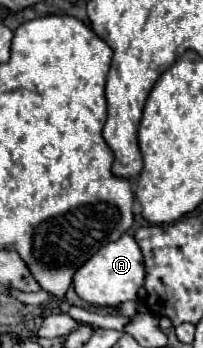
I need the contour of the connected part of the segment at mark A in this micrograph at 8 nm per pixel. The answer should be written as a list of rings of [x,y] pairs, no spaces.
[[[124,234],[118,242],[110,242],[100,248],[78,272],[74,274],[74,288],[78,296],[94,306],[120,306],[130,300],[138,300],[138,290],[144,284],[144,256],[134,236]]]

